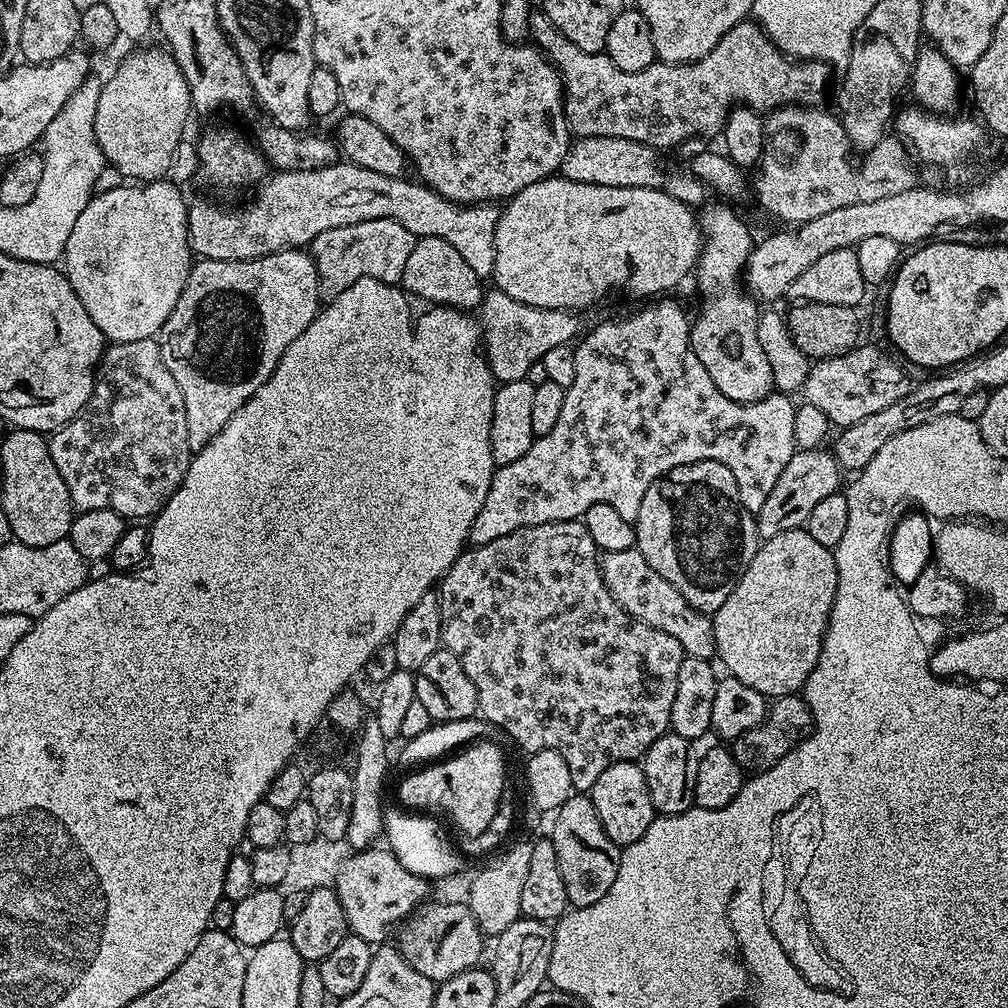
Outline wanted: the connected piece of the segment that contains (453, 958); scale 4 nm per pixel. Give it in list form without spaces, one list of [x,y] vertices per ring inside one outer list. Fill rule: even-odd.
[[[425,902],[399,925],[400,944],[398,951],[402,958],[418,974],[426,974],[434,982],[443,982],[462,974],[467,968],[475,968],[481,963],[486,937],[467,903],[432,904]]]

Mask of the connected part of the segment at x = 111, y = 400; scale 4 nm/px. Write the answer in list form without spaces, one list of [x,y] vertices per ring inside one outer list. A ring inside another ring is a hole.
[[[155,339],[109,343],[100,357],[96,385],[86,406],[69,424],[51,433],[48,449],[66,490],[70,490],[73,509],[114,510],[125,518],[133,516],[136,522],[155,517],[183,484],[194,455],[186,434],[186,402],[182,402],[174,374],[166,370],[159,343]]]

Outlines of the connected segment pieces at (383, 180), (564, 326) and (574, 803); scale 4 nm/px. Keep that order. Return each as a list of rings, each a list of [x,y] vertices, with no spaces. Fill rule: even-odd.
[[[347,162],[314,170],[277,171],[272,175],[255,189],[256,197],[241,208],[223,208],[208,200],[192,200],[187,205],[189,246],[197,257],[253,260],[266,254],[278,254],[287,248],[303,249],[311,245],[322,230],[334,230],[338,226],[350,226],[374,218],[390,218],[406,226],[406,230],[418,238],[433,236],[442,238],[442,242],[450,242],[474,274],[481,278],[491,277],[496,257],[494,234],[501,214],[495,203],[456,204],[442,198],[423,182],[378,174]]]
[[[489,287],[485,291],[483,301],[478,309],[478,323],[482,333],[484,355],[488,357],[488,365],[494,379],[500,384],[511,380],[522,380],[526,370],[530,370],[530,366],[534,366],[534,362],[541,360],[549,350],[554,350],[554,346],[572,344],[582,332],[580,320],[576,316],[579,315],[575,311],[566,308],[526,306],[522,302],[510,298],[510,294],[506,294],[500,288]]]
[[[573,794],[569,796],[562,806],[554,813],[556,821],[552,824],[550,838],[554,842],[554,851],[558,854],[558,870],[562,870],[562,882],[566,882],[566,898],[572,908],[585,908],[594,906],[598,898],[606,895],[606,890],[618,878],[618,866],[620,865],[621,849],[606,834],[602,826],[602,818],[598,818],[598,810],[594,810],[594,802],[591,795]]]

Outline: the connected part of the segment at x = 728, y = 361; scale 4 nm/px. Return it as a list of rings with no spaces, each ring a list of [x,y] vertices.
[[[709,203],[698,216],[702,247],[694,267],[694,280],[696,276],[704,301],[690,324],[692,349],[698,354],[698,362],[706,366],[706,374],[714,378],[714,386],[726,398],[734,398],[739,404],[753,404],[763,400],[774,388],[770,362],[766,362],[762,342],[758,342],[758,304],[742,287],[744,265],[748,263],[754,239],[739,214],[731,212],[727,203],[718,203],[722,204]]]

